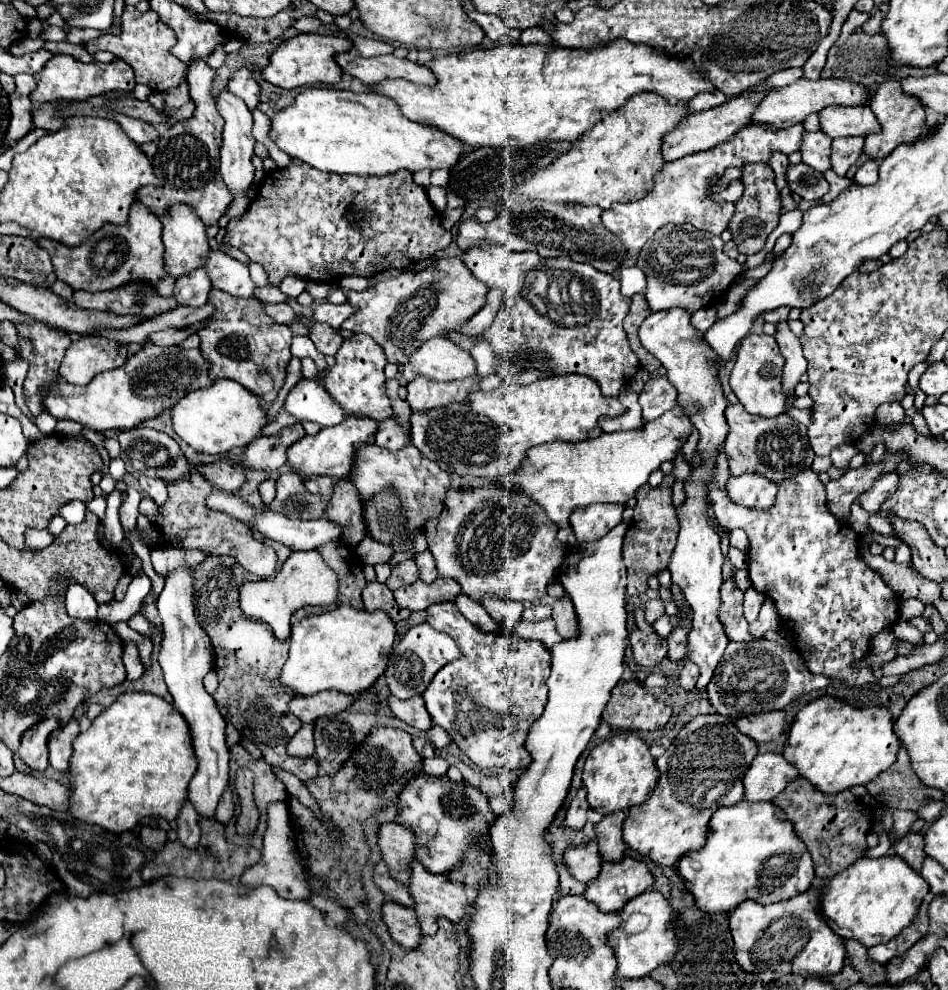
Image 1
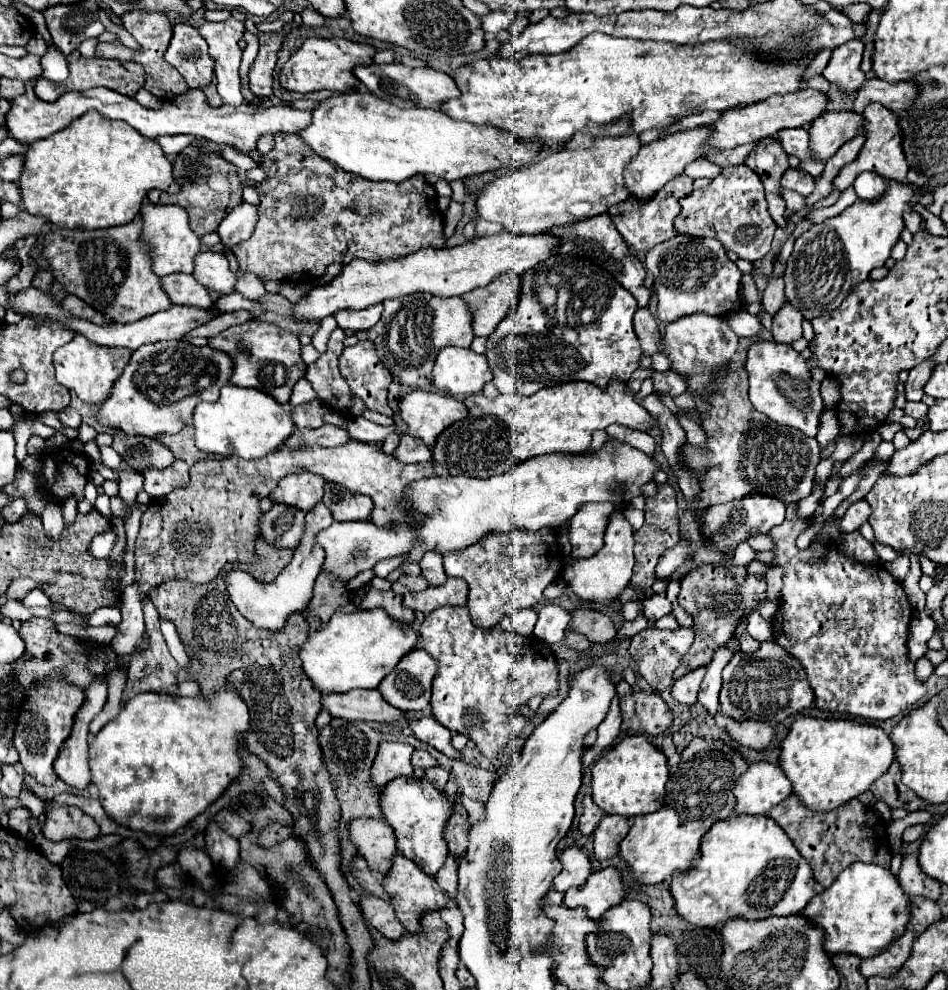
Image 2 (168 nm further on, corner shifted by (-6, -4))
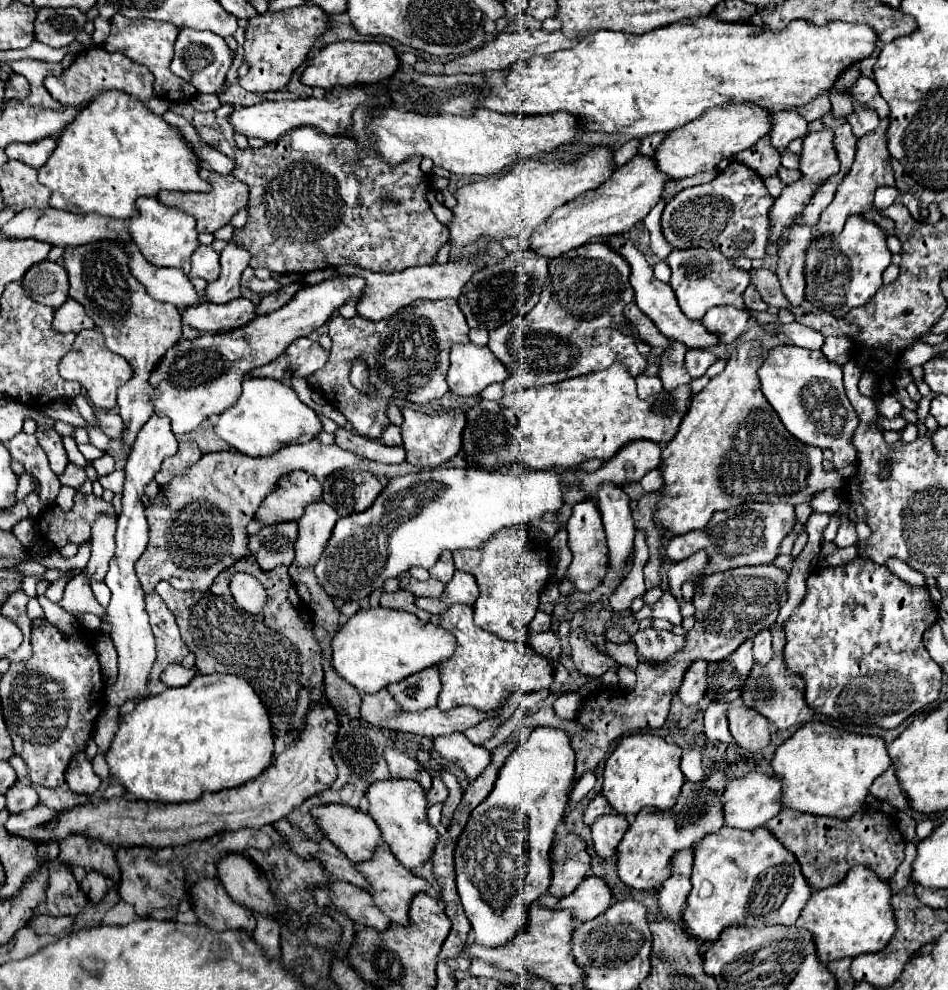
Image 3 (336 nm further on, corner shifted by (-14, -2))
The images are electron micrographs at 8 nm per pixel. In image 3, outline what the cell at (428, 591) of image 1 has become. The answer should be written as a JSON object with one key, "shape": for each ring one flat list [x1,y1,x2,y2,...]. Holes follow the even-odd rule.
{"shape":[[456,571,454,577,446,583,444,595,430,599,430,597,420,597,416,599,416,605,432,615,442,615,448,607,452,607,454,603,464,603,464,605,474,605,474,601,478,599,480,589,476,585,474,575,464,573,464,571]]}

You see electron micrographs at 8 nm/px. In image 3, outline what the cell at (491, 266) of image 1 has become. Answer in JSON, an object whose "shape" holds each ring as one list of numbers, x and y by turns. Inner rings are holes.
{"shape":[[602,239,552,259,550,279,538,305,526,317,514,317,510,323,490,331,488,347,510,371,510,377,504,381,504,391,558,383,602,371,614,361,620,361,632,377,640,375,646,367,646,359,636,349,636,337,626,337,614,329,618,323,630,325,622,313,622,307,634,301,634,289,628,277,630,265,626,259],[594,309,598,309,596,313,600,315,584,315,584,311,594,313]]}

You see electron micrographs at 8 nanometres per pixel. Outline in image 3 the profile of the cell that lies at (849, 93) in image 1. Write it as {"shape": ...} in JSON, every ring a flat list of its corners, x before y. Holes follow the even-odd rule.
{"shape":[[722,105,706,111,702,117,686,123,686,127,678,127,678,131,670,131,654,153,654,161,658,171,666,173,670,179,692,177,700,171,714,169,720,159,732,157,738,151,754,145,766,131,770,131,770,113,762,107,754,105]]}

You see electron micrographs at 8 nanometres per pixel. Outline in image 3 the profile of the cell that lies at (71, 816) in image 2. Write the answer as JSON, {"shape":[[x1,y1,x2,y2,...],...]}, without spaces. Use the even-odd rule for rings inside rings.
{"shape":[[70,835,66,841,60,843,58,861,62,861,70,869,80,867,86,873,98,871,104,877,112,879,114,883,120,881,120,871,114,859,114,849,110,845,100,843,98,839,90,839,84,835]]}

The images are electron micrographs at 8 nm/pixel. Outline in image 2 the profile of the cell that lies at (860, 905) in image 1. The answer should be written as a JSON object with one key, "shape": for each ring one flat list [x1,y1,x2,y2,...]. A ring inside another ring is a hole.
{"shape":[[860,861,844,869,834,885,814,895,802,915,824,929,824,949,828,949,830,955,854,953,862,959,878,955,900,939,912,917,910,897,904,893,892,871,888,867]]}

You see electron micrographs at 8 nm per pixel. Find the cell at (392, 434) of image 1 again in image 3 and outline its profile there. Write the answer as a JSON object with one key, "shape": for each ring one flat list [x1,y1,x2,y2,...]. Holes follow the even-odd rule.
{"shape":[[388,425,382,433,382,441,384,445,400,445,402,443,402,435,400,435,400,427,396,425]]}

